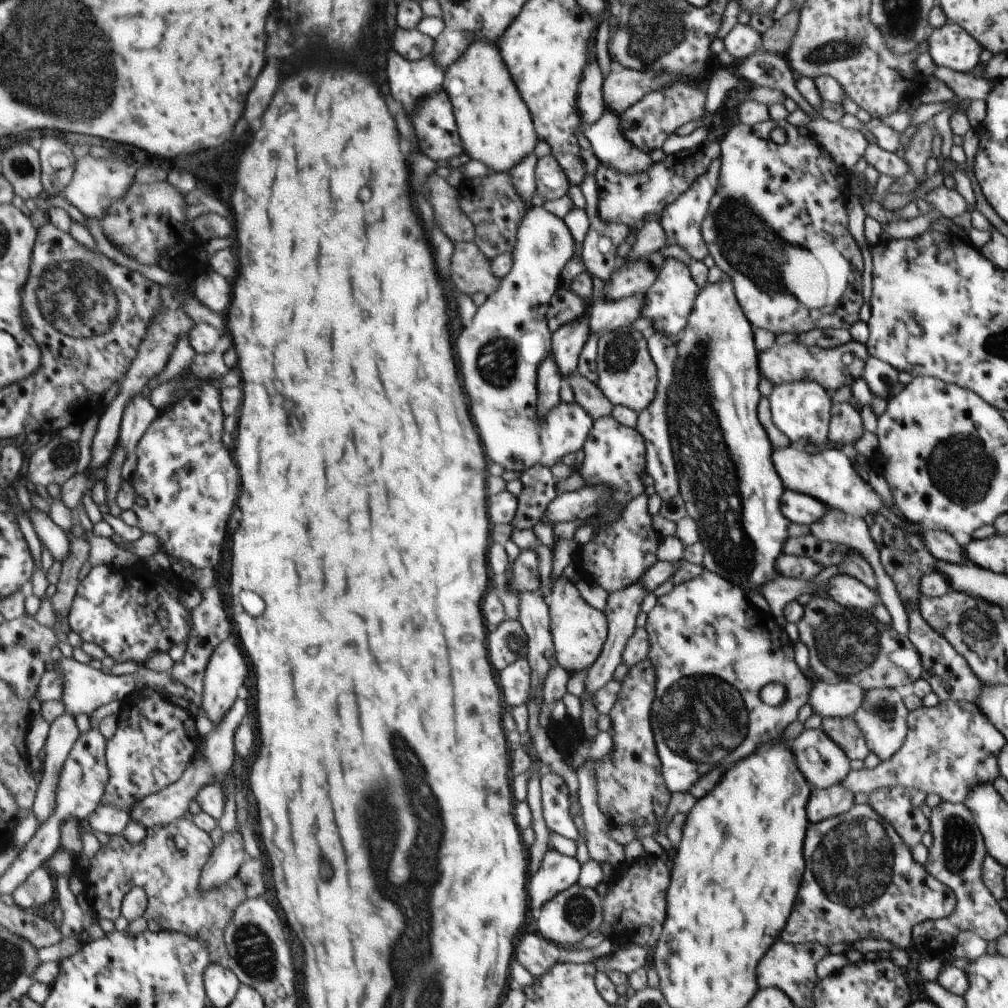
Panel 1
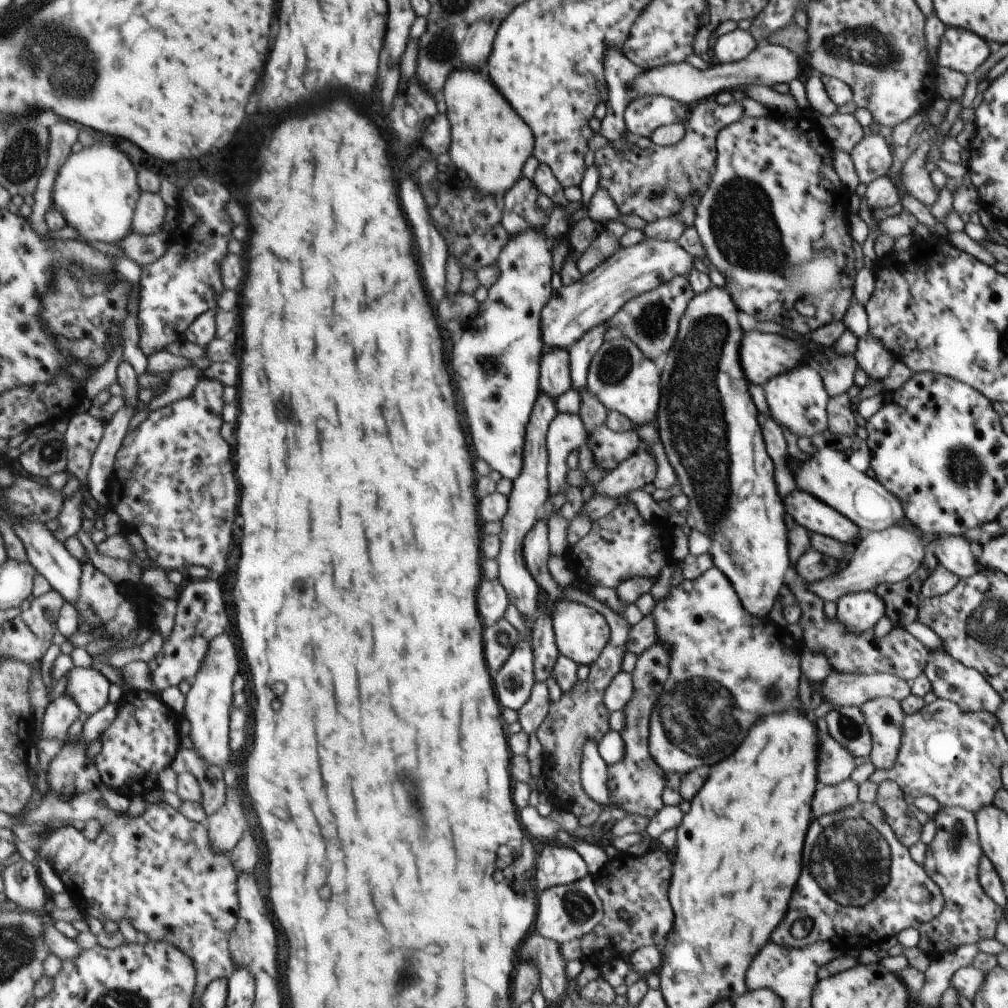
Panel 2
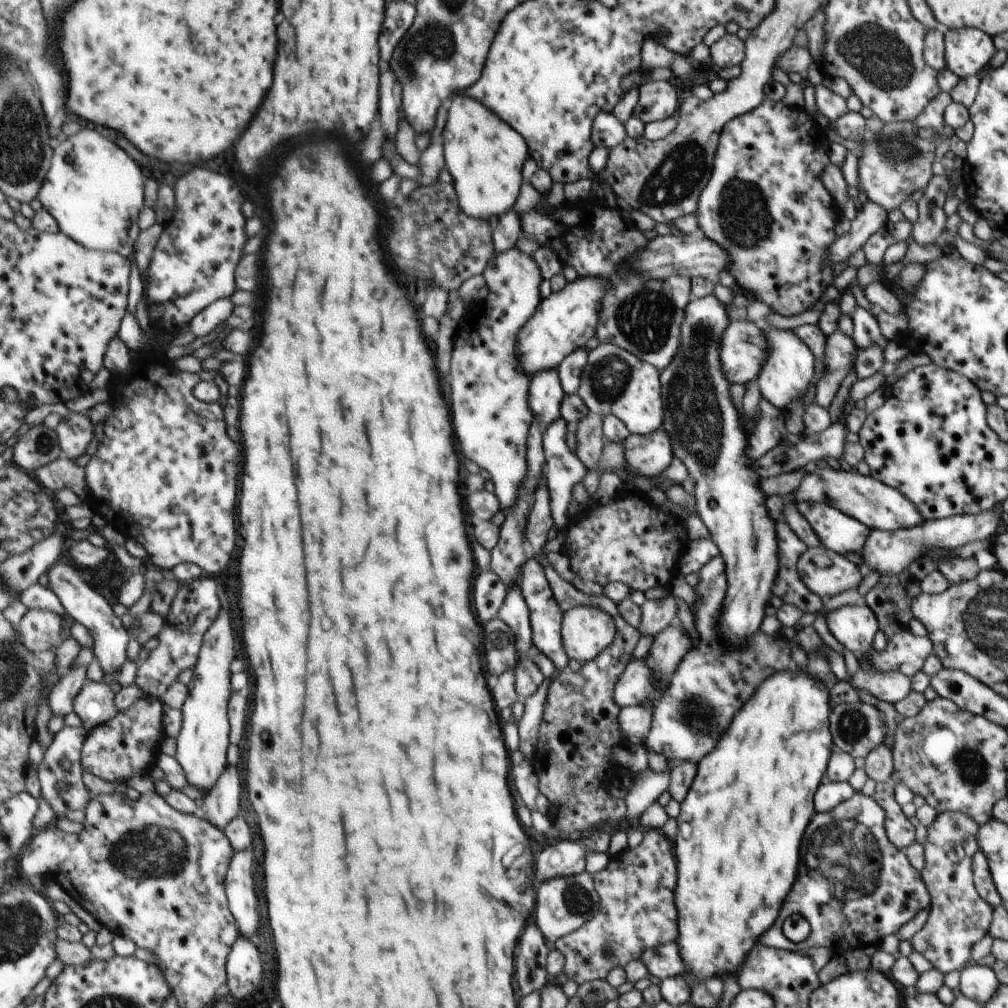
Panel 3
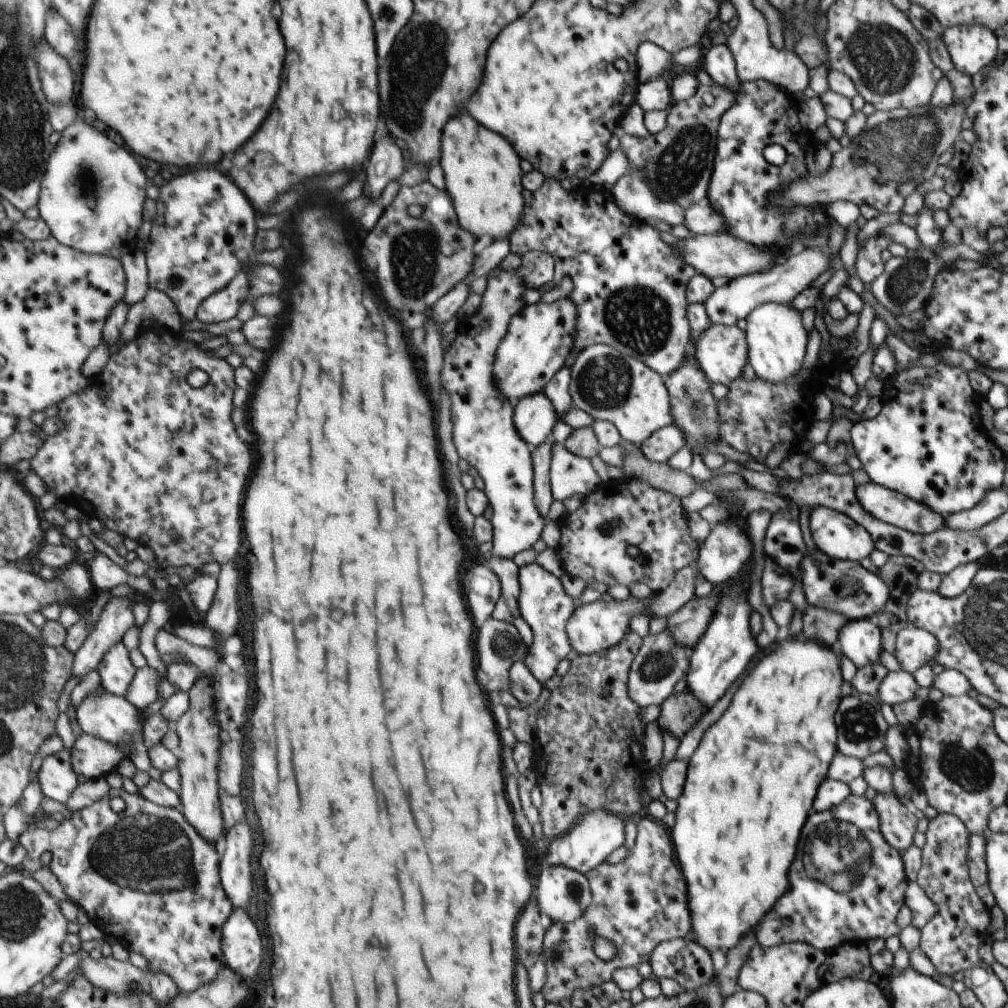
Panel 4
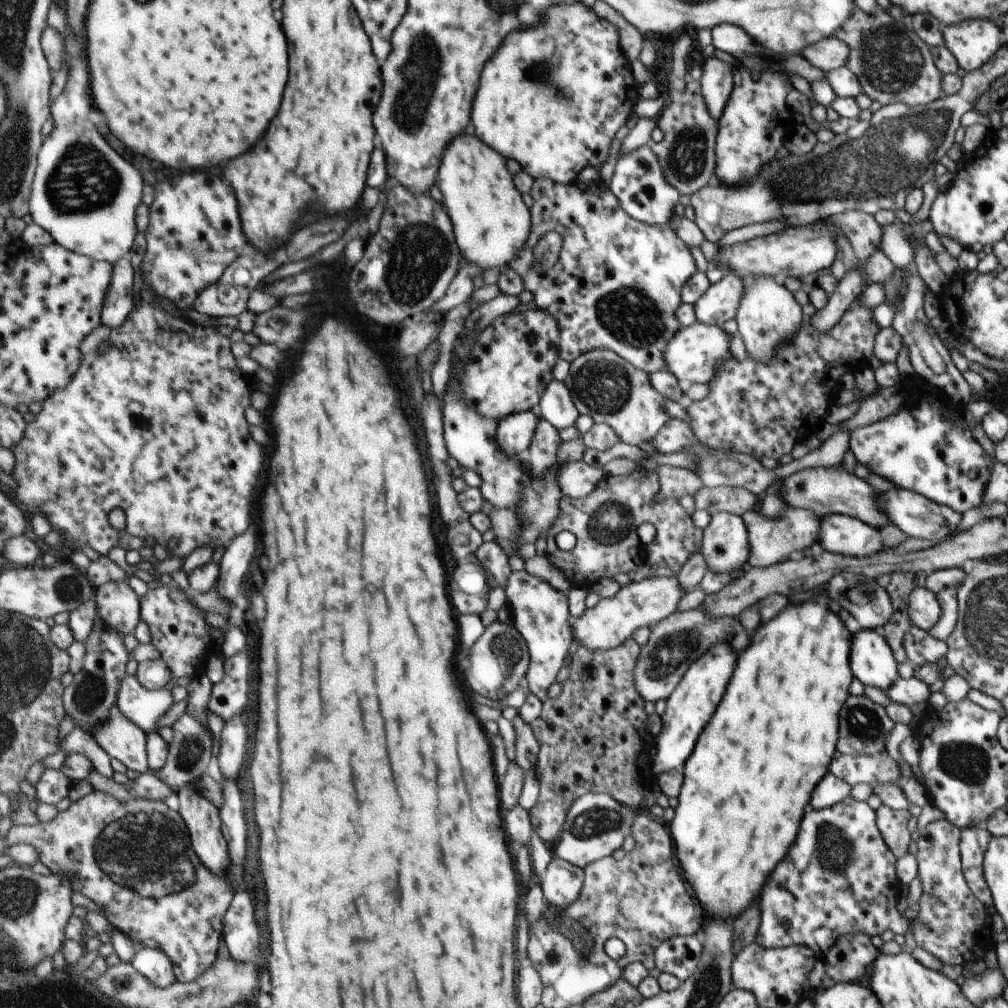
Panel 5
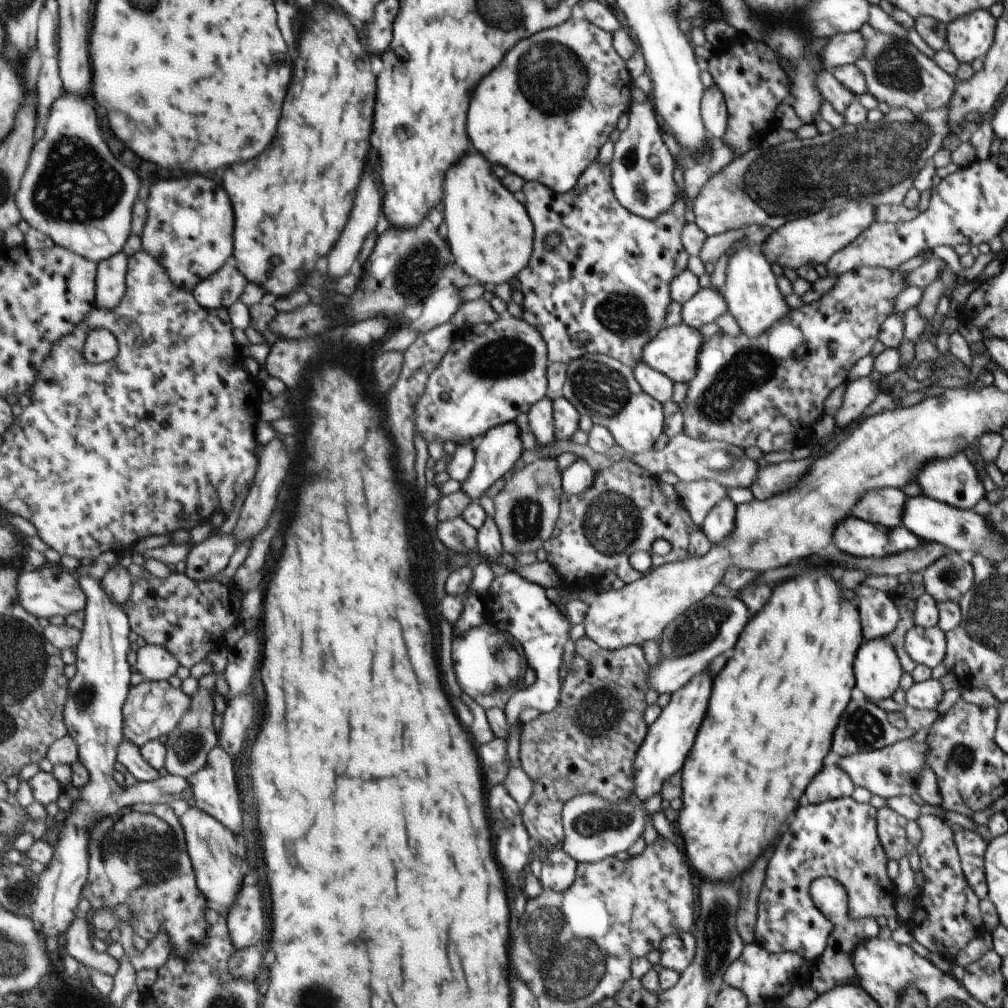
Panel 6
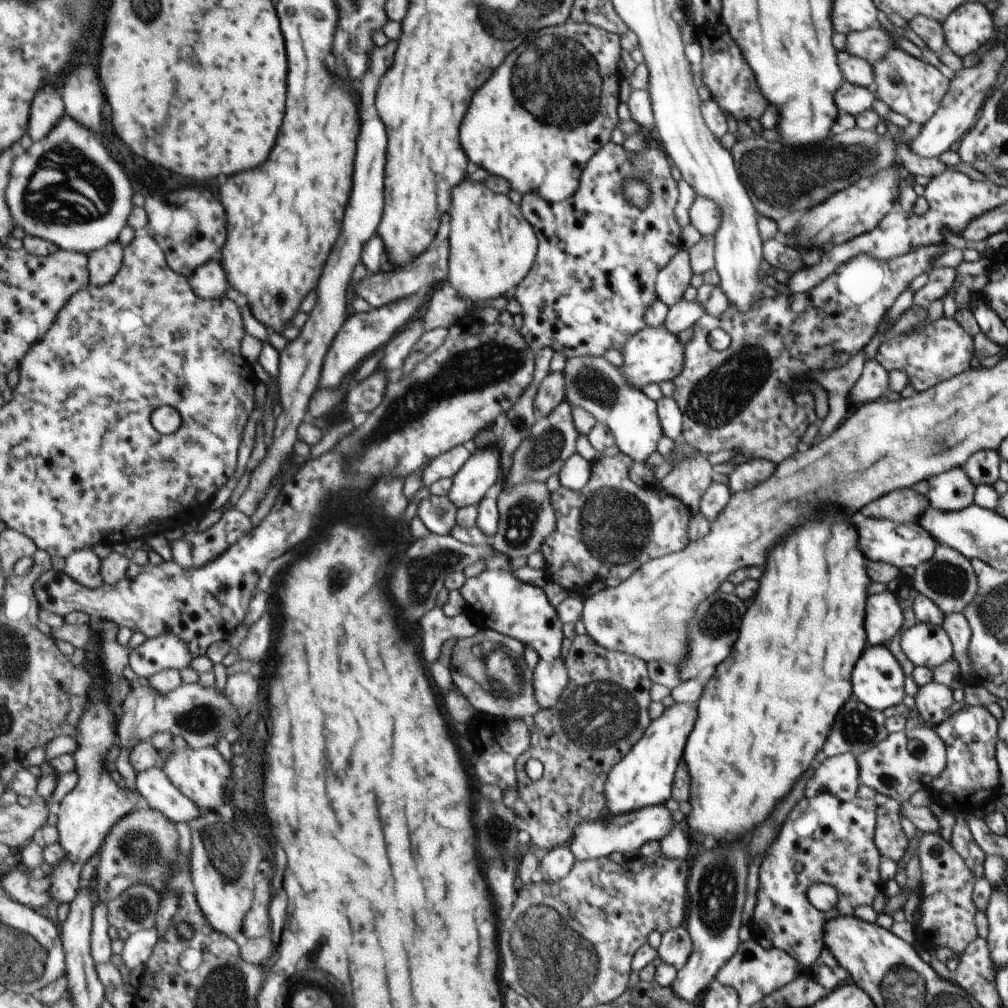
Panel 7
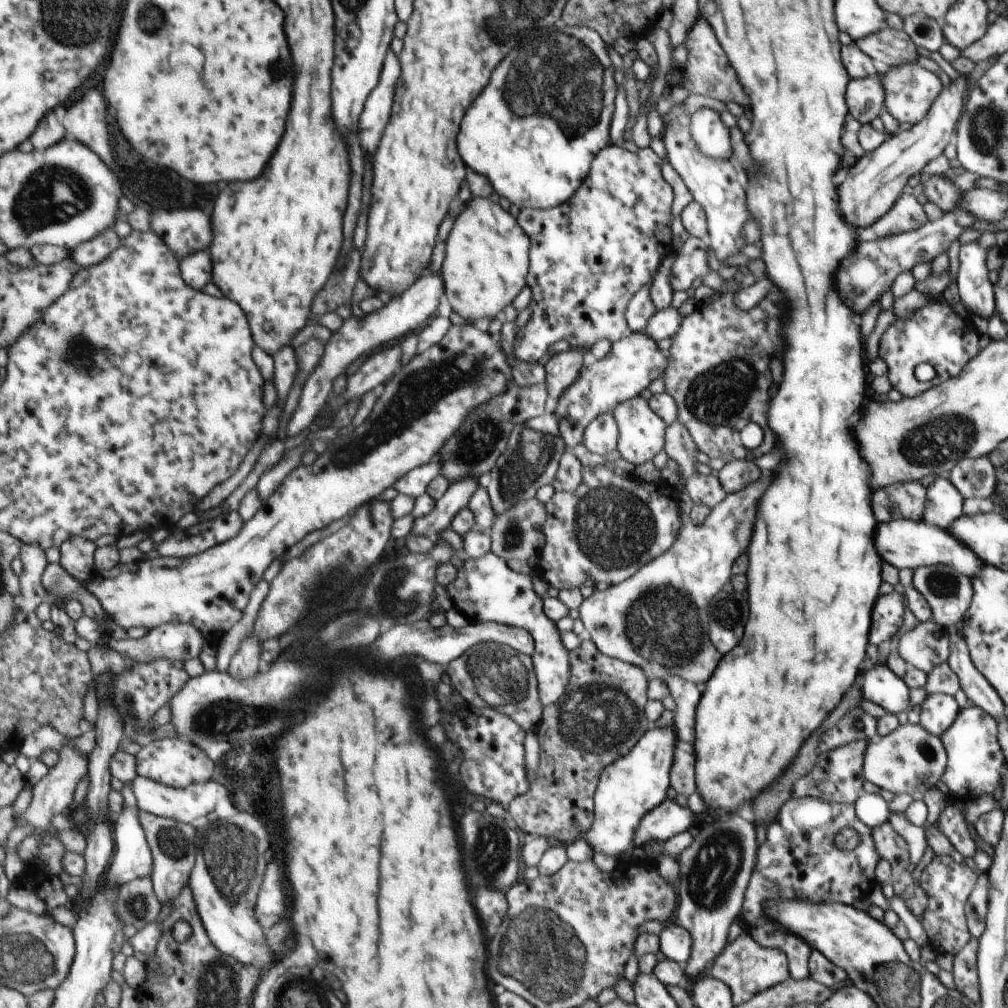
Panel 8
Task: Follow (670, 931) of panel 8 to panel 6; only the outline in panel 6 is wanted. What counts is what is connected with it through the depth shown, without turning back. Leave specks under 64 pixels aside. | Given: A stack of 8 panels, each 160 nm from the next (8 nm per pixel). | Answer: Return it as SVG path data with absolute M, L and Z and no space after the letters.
M676 932L660 940L659 963L663 969L683 972L694 957L696 942L692 933Z

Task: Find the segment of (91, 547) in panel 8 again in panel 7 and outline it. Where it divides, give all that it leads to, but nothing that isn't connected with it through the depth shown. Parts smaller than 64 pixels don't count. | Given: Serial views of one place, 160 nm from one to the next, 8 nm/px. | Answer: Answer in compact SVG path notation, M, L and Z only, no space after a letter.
M92 549L78 550L68 556L63 570L86 587L98 589L105 584L102 575L102 560Z

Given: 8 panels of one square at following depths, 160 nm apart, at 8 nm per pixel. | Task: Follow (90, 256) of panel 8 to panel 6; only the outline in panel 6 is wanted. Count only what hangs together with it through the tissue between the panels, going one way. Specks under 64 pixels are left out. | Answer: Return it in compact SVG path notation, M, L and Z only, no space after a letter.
M125 252L101 261L96 278L97 308L115 310L127 294L126 276L129 259Z

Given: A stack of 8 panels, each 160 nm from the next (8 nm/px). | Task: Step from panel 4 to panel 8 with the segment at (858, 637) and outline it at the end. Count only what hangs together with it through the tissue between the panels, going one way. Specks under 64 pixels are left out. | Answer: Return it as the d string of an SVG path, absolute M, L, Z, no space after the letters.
M871 663L863 670L859 681L860 693L863 699L878 704L885 713L896 716L898 712L907 712L911 708L907 698L908 685L903 681L887 664Z

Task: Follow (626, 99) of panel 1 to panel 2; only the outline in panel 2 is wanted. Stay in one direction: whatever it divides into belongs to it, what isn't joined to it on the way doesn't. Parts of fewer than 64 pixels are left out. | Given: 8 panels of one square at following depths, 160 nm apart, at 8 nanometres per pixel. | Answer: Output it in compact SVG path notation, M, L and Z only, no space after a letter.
M765 39L759 42L745 58L735 62L719 63L704 70L695 69L689 63L666 64L657 68L641 71L627 85L631 99L644 96L663 95L683 104L696 104L703 98L709 98L731 88L739 88L741 84L760 84L769 88L775 84L787 84L799 74L801 62L798 58L781 45L772 45Z

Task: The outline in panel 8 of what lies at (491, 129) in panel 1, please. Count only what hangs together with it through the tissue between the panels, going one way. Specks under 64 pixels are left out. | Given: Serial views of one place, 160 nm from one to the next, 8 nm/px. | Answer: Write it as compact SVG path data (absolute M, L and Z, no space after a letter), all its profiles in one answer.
M489 197L473 198L455 220L441 274L452 310L470 320L501 319L502 312L528 286L532 238L508 208Z

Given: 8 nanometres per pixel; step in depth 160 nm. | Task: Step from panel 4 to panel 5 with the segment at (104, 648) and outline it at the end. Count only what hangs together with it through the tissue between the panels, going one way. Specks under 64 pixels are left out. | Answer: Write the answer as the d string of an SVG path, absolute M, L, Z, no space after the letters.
M110 582L94 590L98 618L109 629L127 636L141 622L141 601L138 592L126 582Z

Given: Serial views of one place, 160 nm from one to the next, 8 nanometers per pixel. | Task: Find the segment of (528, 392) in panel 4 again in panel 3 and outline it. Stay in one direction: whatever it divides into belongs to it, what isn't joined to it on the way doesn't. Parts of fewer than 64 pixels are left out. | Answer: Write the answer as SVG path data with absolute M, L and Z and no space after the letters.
M577 276L572 282L566 282L561 290L551 291L541 300L518 338L518 357L530 377L542 370L555 369L564 356L583 347L595 334L605 290L606 280L603 277Z

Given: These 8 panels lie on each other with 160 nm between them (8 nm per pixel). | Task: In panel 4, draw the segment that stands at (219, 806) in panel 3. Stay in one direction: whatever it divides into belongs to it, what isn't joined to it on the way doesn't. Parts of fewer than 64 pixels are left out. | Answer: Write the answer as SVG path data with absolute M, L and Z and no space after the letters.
M239 732L231 736L231 740L221 747L222 759L220 760L221 792L232 797L241 796L243 792L243 776L245 776L245 758L241 744L235 742Z

